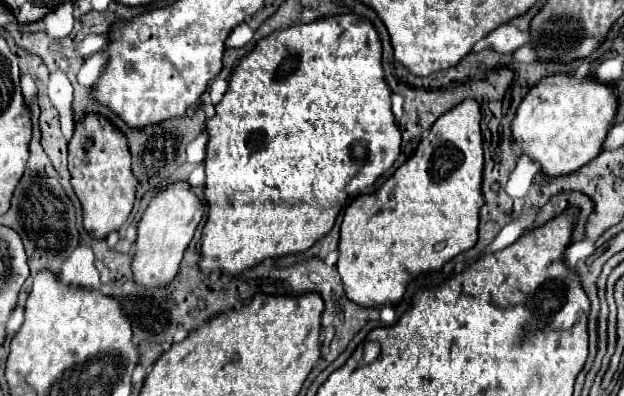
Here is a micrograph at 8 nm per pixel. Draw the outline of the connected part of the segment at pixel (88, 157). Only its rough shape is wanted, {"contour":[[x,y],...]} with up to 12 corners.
{"contour":[[96,112],[74,124],[68,168],[86,232],[130,216],[138,180],[124,132]]}

